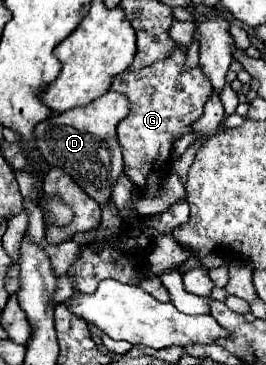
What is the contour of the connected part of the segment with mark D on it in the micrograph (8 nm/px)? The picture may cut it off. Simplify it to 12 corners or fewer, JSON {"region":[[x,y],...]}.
{"region":[[109,90],[35,128],[49,166],[109,202],[123,172],[117,124]]}

